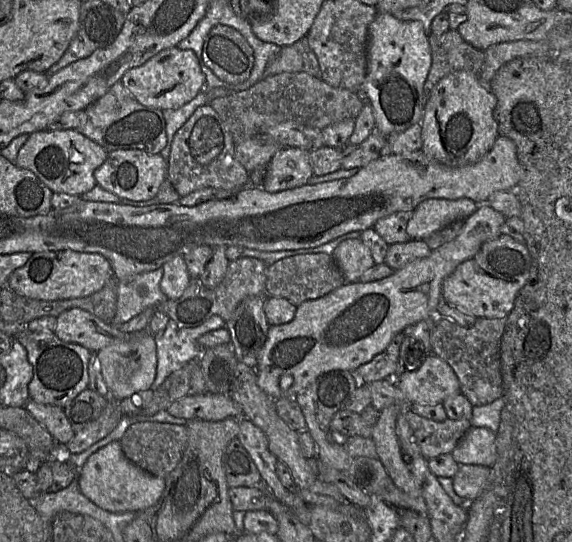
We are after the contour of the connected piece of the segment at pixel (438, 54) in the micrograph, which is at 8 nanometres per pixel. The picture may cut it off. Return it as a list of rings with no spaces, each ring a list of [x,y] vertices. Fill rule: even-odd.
[[[449,29],[442,34],[429,33],[432,63],[424,84],[425,104],[437,85],[446,75],[460,70],[479,74],[485,53],[465,41],[458,30]]]

